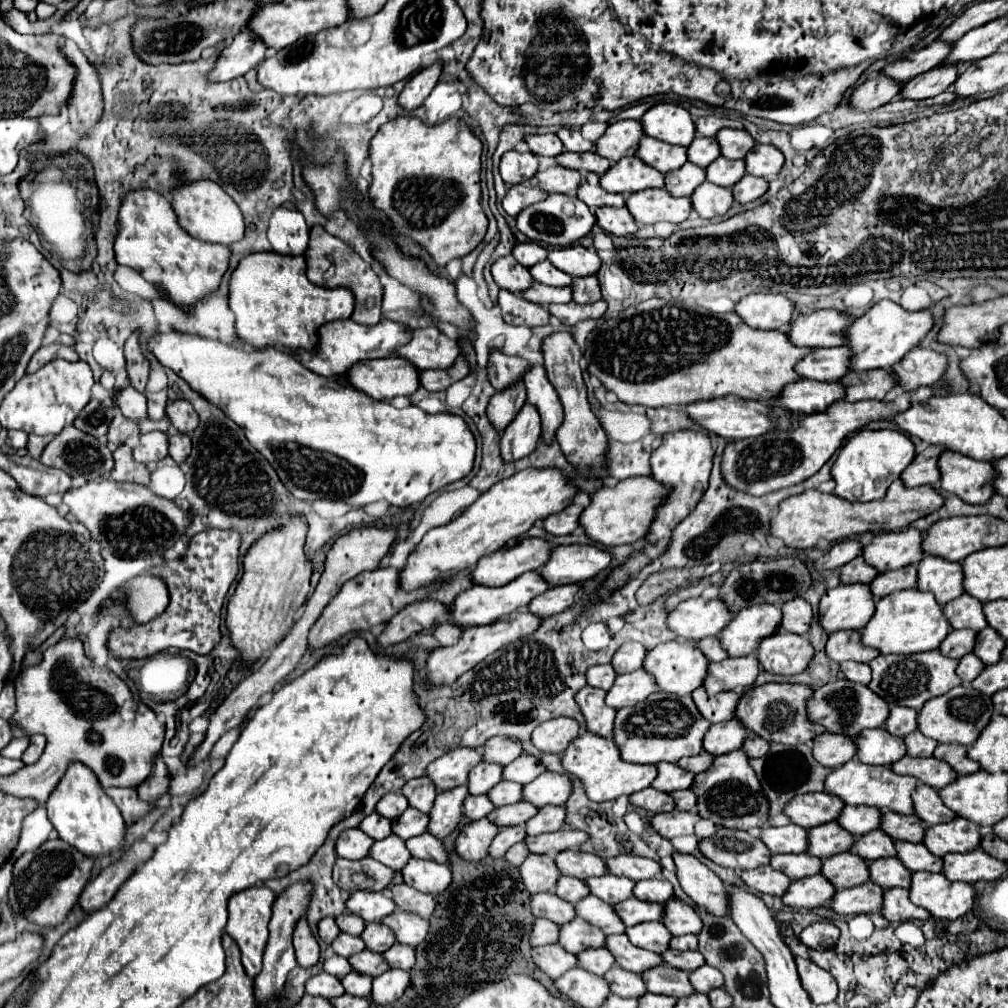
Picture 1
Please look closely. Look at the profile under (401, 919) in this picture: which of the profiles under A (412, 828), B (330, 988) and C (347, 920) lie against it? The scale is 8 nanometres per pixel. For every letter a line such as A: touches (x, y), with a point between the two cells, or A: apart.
A: apart
B: apart
C: apart

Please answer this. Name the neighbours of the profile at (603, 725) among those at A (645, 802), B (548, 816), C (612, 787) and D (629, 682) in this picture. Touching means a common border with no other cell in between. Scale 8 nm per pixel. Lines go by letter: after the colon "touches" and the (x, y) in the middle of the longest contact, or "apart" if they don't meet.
A: apart
B: apart
C: touches (597, 734)
D: touches (606, 703)

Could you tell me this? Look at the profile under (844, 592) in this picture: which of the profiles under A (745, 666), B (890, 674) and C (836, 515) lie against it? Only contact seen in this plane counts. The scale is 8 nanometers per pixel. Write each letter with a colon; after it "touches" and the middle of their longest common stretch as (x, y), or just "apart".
A: apart
B: apart
C: apart

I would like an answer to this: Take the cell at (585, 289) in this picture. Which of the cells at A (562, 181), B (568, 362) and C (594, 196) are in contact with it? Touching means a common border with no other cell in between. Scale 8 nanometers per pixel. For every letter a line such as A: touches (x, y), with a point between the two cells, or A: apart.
A: apart
B: apart
C: apart

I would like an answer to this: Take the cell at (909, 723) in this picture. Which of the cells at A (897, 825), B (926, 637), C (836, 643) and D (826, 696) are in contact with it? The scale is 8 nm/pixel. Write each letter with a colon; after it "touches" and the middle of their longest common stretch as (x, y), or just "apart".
A: apart
B: apart
C: apart
D: touches (887, 716)

